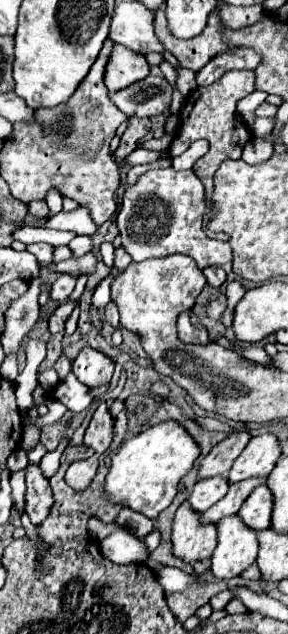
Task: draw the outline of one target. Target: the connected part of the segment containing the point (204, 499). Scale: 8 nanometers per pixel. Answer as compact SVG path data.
M209 477L209 479L199 479L195 483L193 493L189 495L189 503L195 511L203 513L205 509L209 509L211 505L215 505L229 489L229 481L227 477Z

